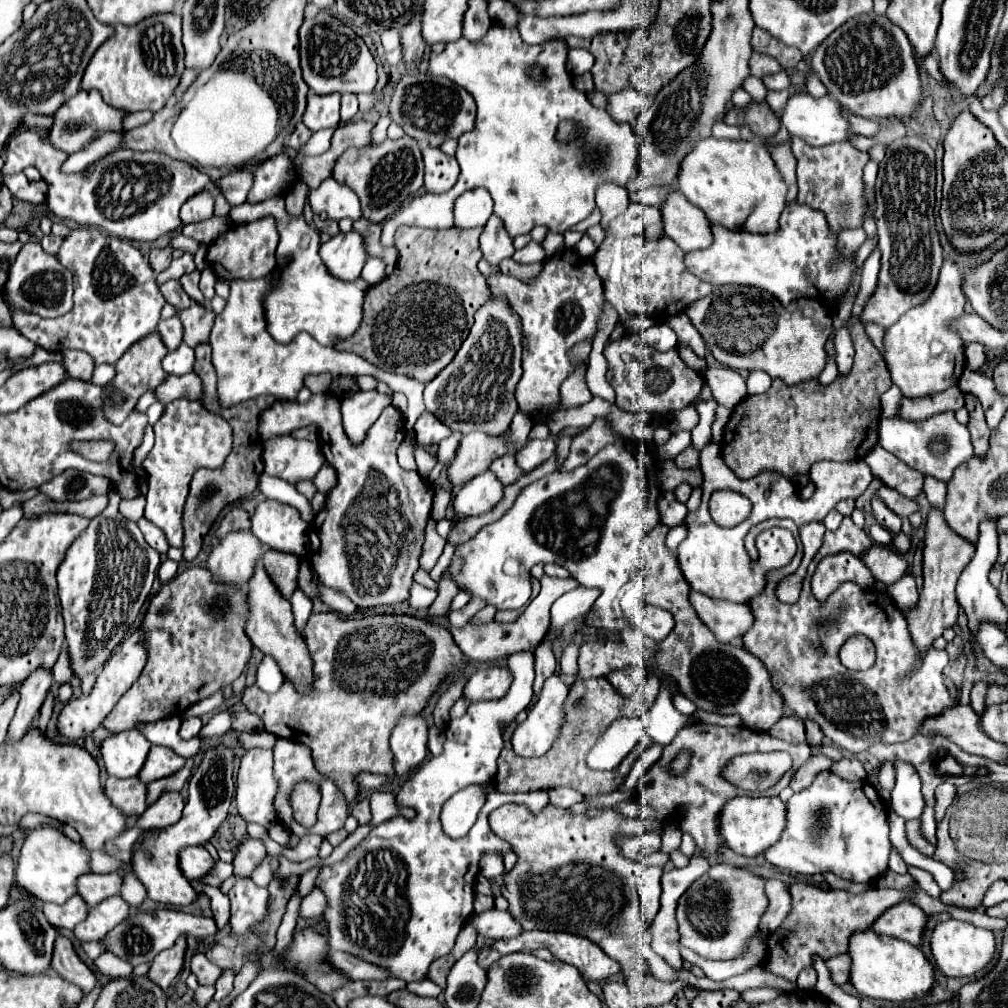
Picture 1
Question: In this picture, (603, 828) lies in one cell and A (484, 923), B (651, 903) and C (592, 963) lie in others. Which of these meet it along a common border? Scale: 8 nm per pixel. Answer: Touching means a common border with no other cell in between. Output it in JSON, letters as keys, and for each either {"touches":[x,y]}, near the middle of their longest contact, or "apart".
{"A":{"touches":[512,915]},"B":{"touches":[639,910]},"C":{"touches":[586,938]}}

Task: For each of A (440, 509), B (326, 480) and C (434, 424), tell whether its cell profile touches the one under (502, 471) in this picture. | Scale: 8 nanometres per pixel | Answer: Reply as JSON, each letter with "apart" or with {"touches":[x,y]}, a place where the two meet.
{"A":"apart","B":"apart","C":"apart"}

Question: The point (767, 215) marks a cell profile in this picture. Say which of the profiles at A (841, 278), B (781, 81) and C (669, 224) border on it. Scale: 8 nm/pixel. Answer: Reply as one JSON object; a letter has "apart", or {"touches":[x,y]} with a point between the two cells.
{"A":{"touches":[749,230]},"B":"apart","C":{"touches":[695,206]}}

